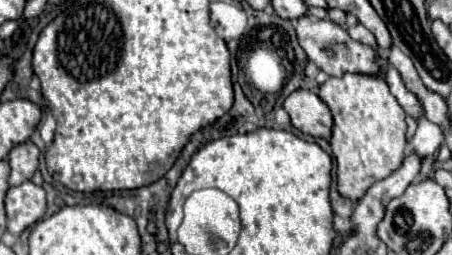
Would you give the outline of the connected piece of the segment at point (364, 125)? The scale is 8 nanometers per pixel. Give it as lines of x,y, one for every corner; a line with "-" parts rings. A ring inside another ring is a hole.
346,72
338,78
328,78
320,86
320,98
334,116
330,146
338,162
338,192
356,202
376,180
390,176
402,164
406,148
406,114
382,76

